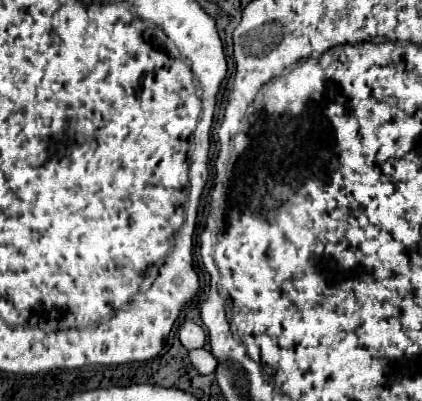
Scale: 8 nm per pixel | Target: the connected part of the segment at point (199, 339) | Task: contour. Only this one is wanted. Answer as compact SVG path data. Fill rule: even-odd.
M184 321L184 325L180 327L180 333L178 333L182 345L186 349L198 349L198 347L204 347L204 341L206 341L206 335L204 335L204 329L200 325L196 325L194 321Z

